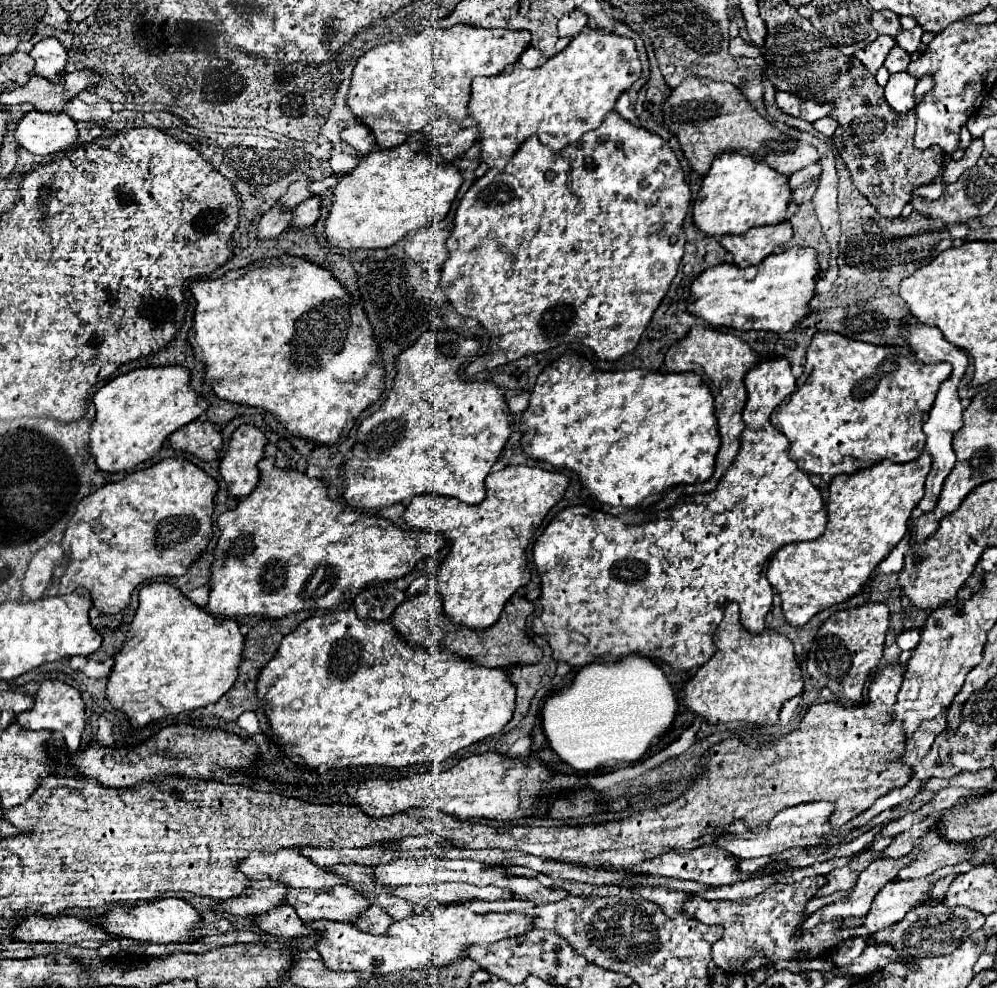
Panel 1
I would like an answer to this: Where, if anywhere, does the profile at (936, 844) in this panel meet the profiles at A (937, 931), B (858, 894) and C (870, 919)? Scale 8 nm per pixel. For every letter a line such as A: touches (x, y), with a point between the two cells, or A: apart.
A: apart
B: touches (905, 866)
C: touches (909, 880)

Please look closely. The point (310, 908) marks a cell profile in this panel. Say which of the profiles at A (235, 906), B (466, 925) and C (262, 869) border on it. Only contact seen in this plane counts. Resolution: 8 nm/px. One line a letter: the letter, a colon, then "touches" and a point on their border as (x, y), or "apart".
A: touches (286, 895)
B: touches (331, 920)
C: touches (317, 889)

